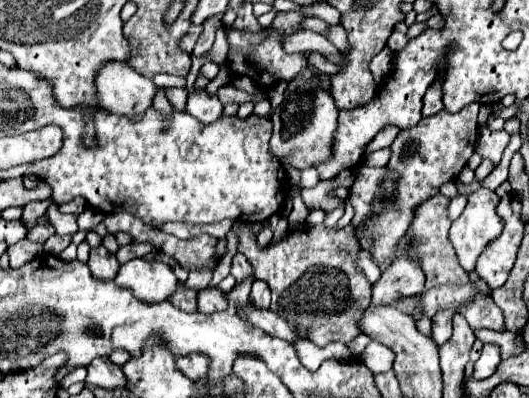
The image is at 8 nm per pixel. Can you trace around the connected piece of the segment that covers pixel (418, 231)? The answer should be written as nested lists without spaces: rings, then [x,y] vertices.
[[[434,195],[432,199],[424,201],[424,205],[416,207],[412,225],[408,227],[408,233],[400,239],[400,245],[396,247],[396,255],[408,251],[408,257],[412,257],[420,263],[420,267],[426,275],[426,289],[438,287],[438,285],[464,285],[470,281],[468,273],[460,267],[456,251],[448,239],[448,231],[452,225],[452,221],[448,217],[448,203],[450,203],[448,197]]]

